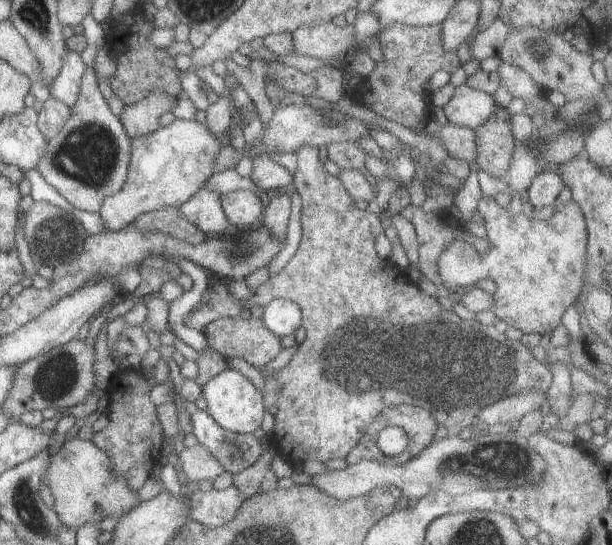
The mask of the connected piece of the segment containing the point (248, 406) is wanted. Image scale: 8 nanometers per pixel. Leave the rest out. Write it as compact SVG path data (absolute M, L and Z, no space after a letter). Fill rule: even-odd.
M225 368L221 373L214 375L208 382L201 387L201 395L206 402L205 413L221 428L238 434L252 434L261 425L264 417L264 409L267 404L263 400L261 391L254 384L249 383L242 375L236 371Z

